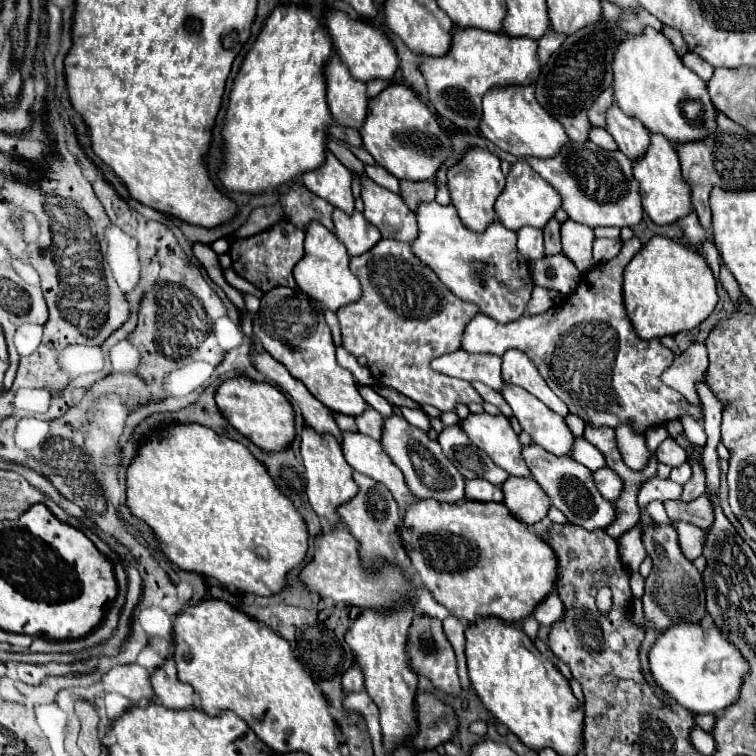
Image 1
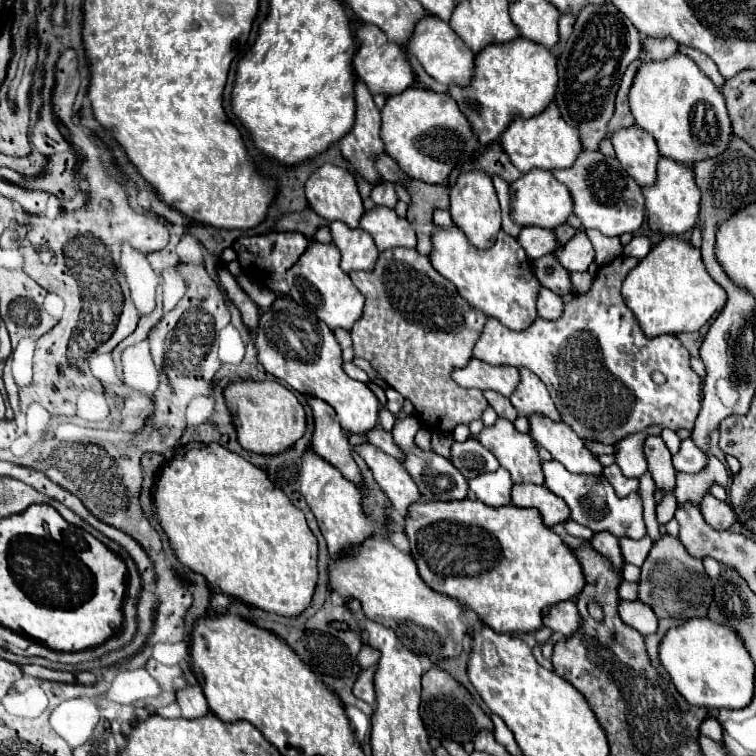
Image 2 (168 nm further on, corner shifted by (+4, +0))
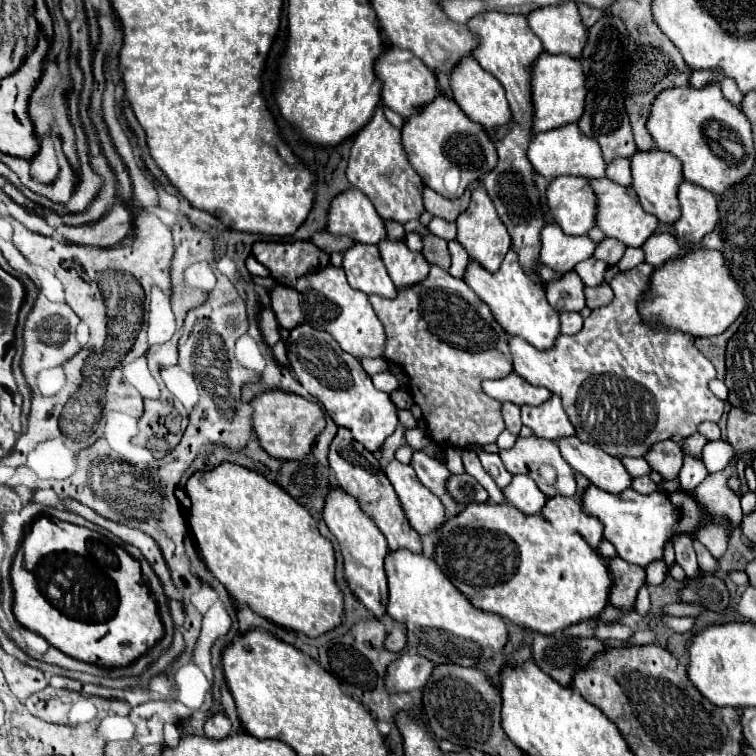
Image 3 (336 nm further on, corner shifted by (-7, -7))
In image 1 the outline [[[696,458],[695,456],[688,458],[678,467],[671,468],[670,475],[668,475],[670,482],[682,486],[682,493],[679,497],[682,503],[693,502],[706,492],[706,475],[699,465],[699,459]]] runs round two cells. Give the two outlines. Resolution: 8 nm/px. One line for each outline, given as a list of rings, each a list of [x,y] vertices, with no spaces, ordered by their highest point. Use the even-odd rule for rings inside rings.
[[[697,457],[688,458],[693,470],[693,476],[685,485],[682,485],[682,493],[679,500],[682,503],[693,502],[694,499],[703,495],[706,492],[706,475],[702,467],[699,465],[699,459]]]
[[[686,459],[683,464],[678,465],[676,468],[671,468],[668,478],[670,482],[675,482],[682,486],[685,485],[685,483],[687,483],[692,476],[693,470],[691,464],[689,463],[689,460]]]

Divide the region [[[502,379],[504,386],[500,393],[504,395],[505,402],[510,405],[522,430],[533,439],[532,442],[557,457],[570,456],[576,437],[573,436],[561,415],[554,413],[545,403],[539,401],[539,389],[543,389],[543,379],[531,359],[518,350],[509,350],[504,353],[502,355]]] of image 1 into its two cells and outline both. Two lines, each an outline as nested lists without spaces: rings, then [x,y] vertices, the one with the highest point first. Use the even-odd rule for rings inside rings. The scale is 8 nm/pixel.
[[[509,350],[502,355],[502,379],[504,384],[525,389],[539,399],[539,389],[543,389],[543,379],[535,364],[525,353]]]
[[[504,384],[500,393],[533,443],[557,457],[571,455],[576,437],[561,415],[551,411],[535,395],[517,386]]]

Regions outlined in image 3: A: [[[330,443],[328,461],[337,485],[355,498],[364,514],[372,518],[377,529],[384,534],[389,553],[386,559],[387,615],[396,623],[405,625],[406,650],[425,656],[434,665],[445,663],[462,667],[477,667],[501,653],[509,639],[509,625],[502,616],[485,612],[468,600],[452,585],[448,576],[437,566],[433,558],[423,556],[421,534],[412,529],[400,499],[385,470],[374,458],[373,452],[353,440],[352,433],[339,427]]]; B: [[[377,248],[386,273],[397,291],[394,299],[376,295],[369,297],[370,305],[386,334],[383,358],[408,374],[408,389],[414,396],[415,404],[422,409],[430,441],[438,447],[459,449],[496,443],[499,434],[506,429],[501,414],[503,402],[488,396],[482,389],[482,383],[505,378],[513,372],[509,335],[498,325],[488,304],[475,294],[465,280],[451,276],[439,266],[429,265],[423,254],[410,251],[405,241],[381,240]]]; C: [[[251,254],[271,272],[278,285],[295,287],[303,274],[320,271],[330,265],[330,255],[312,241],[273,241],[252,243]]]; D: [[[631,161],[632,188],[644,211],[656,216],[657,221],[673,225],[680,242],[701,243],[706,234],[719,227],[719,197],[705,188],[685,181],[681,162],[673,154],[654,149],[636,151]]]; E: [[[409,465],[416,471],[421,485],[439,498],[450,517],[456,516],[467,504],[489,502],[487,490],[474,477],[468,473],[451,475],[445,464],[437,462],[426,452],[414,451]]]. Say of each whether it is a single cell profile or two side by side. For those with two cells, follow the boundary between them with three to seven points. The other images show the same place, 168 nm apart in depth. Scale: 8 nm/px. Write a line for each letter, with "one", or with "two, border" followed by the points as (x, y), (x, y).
A: two, border (389, 551), (405, 548), (420, 554)
B: two, border (431, 266), (427, 275), (421, 281), (397, 291)
C: one
D: two, border (685, 181), (677, 190), (680, 215), (672, 224)
E: two, border (451, 475), (446, 482), (446, 489), (463, 506)

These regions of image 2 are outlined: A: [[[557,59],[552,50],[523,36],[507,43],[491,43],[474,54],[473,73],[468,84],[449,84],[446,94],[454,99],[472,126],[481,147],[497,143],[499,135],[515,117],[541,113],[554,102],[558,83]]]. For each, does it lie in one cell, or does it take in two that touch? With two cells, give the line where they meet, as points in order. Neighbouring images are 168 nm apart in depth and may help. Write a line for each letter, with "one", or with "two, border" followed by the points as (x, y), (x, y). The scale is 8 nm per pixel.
A: one

